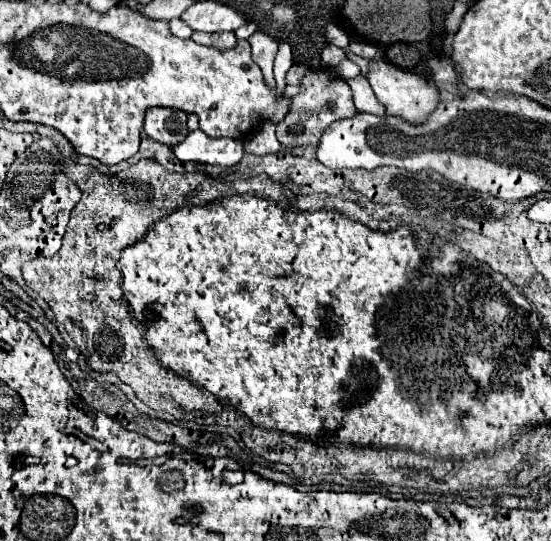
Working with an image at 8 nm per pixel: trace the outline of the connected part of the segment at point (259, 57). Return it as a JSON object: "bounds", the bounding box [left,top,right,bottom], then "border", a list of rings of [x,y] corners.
{"bounds":[248,31,278,90],"border":[[[256,31],[256,33],[248,39],[248,43],[252,45],[253,61],[260,65],[268,87],[274,90],[276,88],[276,82],[273,75],[273,62],[276,49],[278,49],[276,39],[272,39],[270,35],[266,35],[266,33],[262,33],[262,31]]]}

